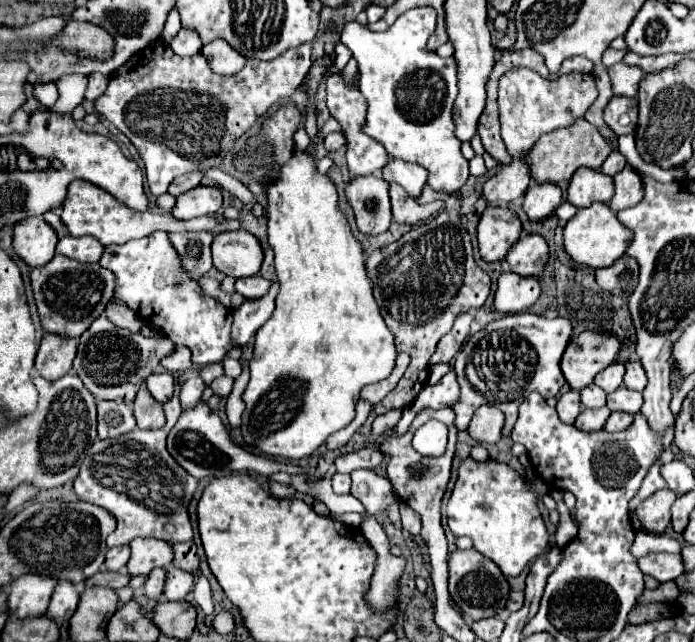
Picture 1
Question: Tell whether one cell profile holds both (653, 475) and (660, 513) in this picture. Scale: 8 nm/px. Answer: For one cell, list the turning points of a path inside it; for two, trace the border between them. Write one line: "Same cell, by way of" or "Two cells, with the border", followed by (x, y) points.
Two cells, with the border (633, 513), (633, 511), (642, 502), (644, 502), (646, 498), (652, 496), (654, 492), (659, 492), (660, 490), (663, 490), (667, 487)

